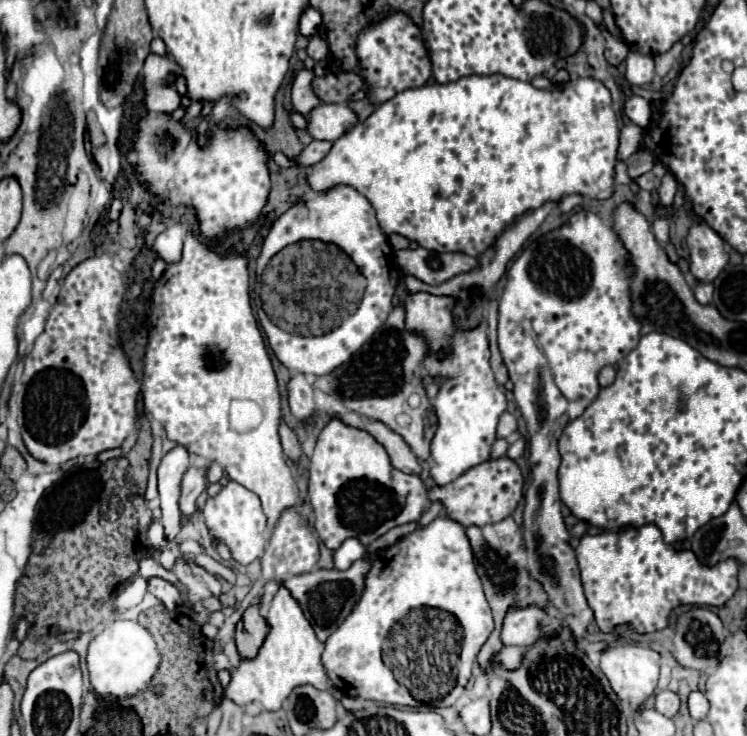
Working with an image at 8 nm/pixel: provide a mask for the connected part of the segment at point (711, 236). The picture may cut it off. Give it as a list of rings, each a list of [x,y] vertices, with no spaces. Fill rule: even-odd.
[[[694,223],[688,229],[690,273],[700,283],[712,283],[728,263],[724,239],[706,223]]]

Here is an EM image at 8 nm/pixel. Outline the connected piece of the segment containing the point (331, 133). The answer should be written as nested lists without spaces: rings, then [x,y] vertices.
[[[320,105],[310,113],[308,133],[314,139],[336,141],[358,123],[358,115],[348,105]]]

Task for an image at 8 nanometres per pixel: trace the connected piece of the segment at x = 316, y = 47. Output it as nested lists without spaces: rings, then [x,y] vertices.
[[[314,35],[314,37],[310,39],[306,51],[308,51],[308,55],[310,55],[314,61],[322,61],[322,59],[326,59],[326,55],[328,55],[328,45],[326,45],[324,39],[320,39],[320,37]]]

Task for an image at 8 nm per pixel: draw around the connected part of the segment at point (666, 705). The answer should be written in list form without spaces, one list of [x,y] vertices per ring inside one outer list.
[[[660,691],[656,695],[656,711],[664,717],[676,717],[680,711],[680,693],[674,691]]]

